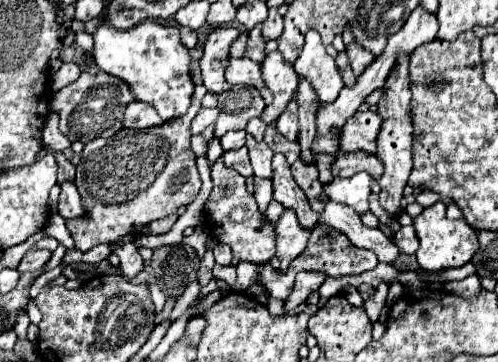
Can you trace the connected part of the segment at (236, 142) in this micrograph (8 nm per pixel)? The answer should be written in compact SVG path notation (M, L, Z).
M228 131L228 133L220 139L224 151L228 151L228 149L240 149L240 147L244 145L244 135L246 135L246 131Z

